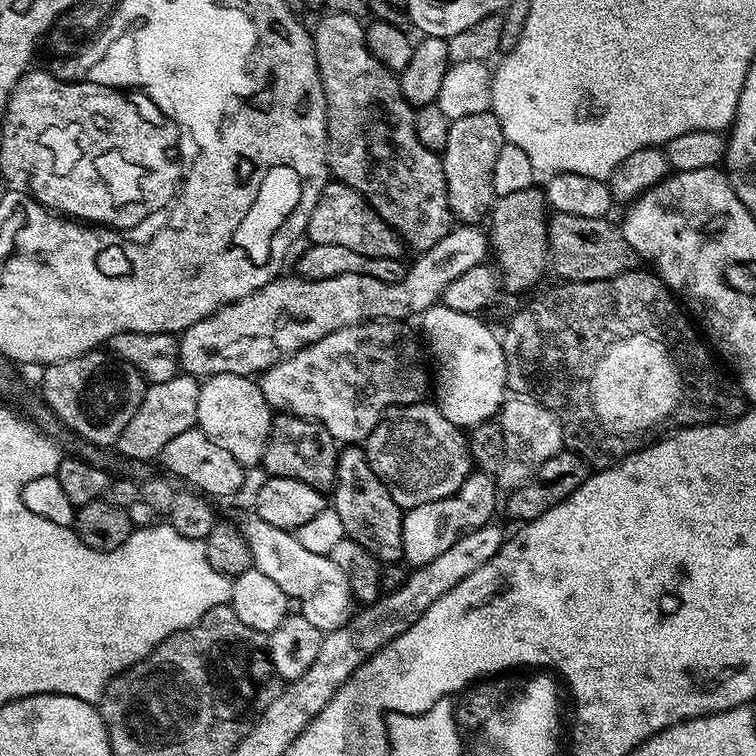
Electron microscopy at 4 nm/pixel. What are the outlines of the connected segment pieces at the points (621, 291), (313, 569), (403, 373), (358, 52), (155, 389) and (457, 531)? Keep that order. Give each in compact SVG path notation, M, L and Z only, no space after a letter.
M637 270L618 274L613 280L591 280L590 282L570 280L557 283L557 288L548 288L541 296L533 295L531 297L533 300L521 312L513 314L508 329L502 332L508 388L515 395L527 396L528 399L537 400L539 404L549 408L562 426L564 448L569 452L579 454L588 465L596 470L612 467L620 460L625 460L627 456L632 455L633 452L647 448L649 444L665 434L671 434L682 428L696 428L700 424L735 420L736 417L744 415L746 411L746 401L739 384L727 375L724 377L716 369L717 361L714 359L709 345L701 337L701 341L696 337L697 329L695 327L692 329L688 325L689 317L686 312L686 317L684 317L683 310L676 305L678 300L672 289L656 275L655 271L647 271Z
M255 514L238 520L238 527L250 546L252 567L262 570L262 574L267 574L277 586L282 586L289 601L300 607L297 608L299 615L304 616L306 622L311 622L318 626L320 632L327 634L341 628L353 615L352 592L331 556L305 550L296 535L278 526L270 526L270 522L262 522L262 518Z
M370 320L362 324L347 324L345 328L334 330L334 334L326 334L326 338L259 373L258 383L266 402L277 413L316 420L330 430L332 437L341 445L359 445L367 440L388 409L398 404L421 403L427 392L429 395L430 372L428 376L424 356L420 353L421 341L416 341L404 327L403 323L395 320Z
M325 11L324 17L316 24L316 29L311 29L310 35L312 45L316 51L316 65L320 71L322 78L322 90L326 98L326 110L328 111L328 170L329 173L339 183L350 186L358 194L362 194L368 205L384 221L400 235L400 239L404 241L409 249L416 248L417 253L430 250L434 246L438 246L438 242L442 242L442 238L446 238L446 234L452 231L454 227L454 217L450 206L448 205L448 191L446 190L446 174L444 173L444 161L439 155L430 150L426 150L426 146L422 146L422 142L418 142L418 134L414 134L414 109L412 105L406 102L406 98L400 89L400 81L397 73L389 70L384 63L368 49L364 42L365 25L362 26L361 17L351 16L350 14L338 14L337 12Z
M177 374L170 382L149 383L144 389L142 406L134 410L134 418L126 422L126 430L116 439L115 451L120 451L128 460L153 460L159 457L162 446L182 434L182 430L196 427L198 394L201 381L195 376Z
M473 470L453 496L438 498L438 502L422 502L422 506L407 509L402 522L403 563L418 569L426 562L434 562L434 558L438 558L442 550L450 550L458 538L489 523L495 517L492 515L496 512L496 492L497 481L489 473Z

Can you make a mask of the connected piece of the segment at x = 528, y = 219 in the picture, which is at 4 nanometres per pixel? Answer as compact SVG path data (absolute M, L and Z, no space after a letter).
M533 186L526 190L514 190L514 194L496 196L490 209L490 248L494 253L498 280L508 292L531 293L536 283L549 267L548 259L548 217L550 209L544 199L543 187Z

